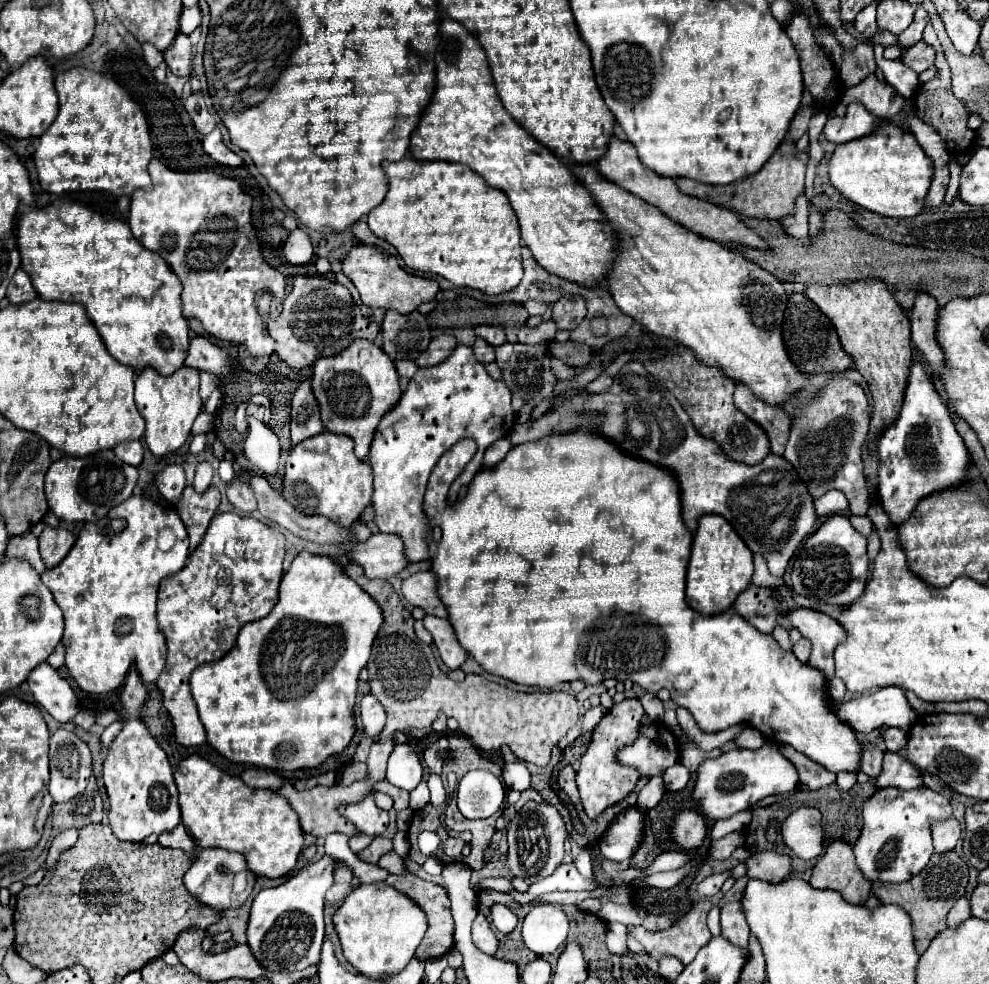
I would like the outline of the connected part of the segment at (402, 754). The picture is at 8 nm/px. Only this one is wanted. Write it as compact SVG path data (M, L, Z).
M413 743L397 745L389 757L387 781L399 789L413 791L421 783L421 777L423 777L423 765Z

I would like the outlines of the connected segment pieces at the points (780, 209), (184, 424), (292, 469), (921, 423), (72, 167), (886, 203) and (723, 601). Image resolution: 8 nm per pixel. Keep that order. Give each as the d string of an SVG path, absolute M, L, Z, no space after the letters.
M783 141L771 161L763 165L763 169L743 181L735 181L731 185L705 185L693 179L675 179L679 189L687 195L699 197L703 201L709 201L713 205L733 209L745 217L755 217L755 219L783 219L795 211L795 199L803 193L805 187L805 167L807 167L807 151L797 151L795 143Z
M183 367L177 369L175 375L163 377L155 373L155 369L143 369L143 373L139 373L135 379L135 403L147 425L143 437L149 451L155 457L173 453L187 443L191 435L191 425L203 407L199 397L199 371Z
M319 433L303 443L295 445L287 457L283 497L303 509L303 513L325 515L341 527L349 527L361 511L371 505L371 467L367 461L359 461L353 453L353 441L347 435Z
M917 359L911 367L903 409L893 427L879 441L879 501L889 519L901 525L915 505L945 487L959 485L969 467L969 453L959 437L943 397L937 393L933 375Z
M75 67L57 75L55 89L59 95L59 115L39 137L39 147L33 155L41 189L55 195L73 191L107 191L117 197L131 195L135 189L149 191L151 177L147 173L147 165L153 155L153 143L149 137L145 113L135 103L135 99L117 81L83 67Z
M881 125L871 137L861 137L835 149L829 161L829 179L839 193L867 211L885 217L915 217L923 213L933 169L931 159L917 145L911 131L897 125Z
M703 515L697 521L697 533L693 537L691 561L687 569L687 603L693 611L713 615L729 609L735 597L749 587L753 575L753 553L743 539L733 531L725 517Z

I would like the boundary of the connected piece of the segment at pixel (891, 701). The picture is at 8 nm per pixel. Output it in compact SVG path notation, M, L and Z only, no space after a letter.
M883 687L871 695L833 703L833 709L839 721L859 733L871 733L881 725L909 731L917 719L917 713L899 687Z

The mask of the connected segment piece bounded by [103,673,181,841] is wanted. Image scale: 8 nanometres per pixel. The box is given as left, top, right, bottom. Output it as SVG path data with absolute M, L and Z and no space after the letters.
M137 673L127 677L119 699L123 703L119 717L125 721L125 727L111 741L103 769L103 779L111 801L109 825L115 837L123 841L143 841L151 833L161 835L165 831L173 831L181 823L177 787L165 751L157 745L145 723L139 719L139 711L145 703L145 685Z

